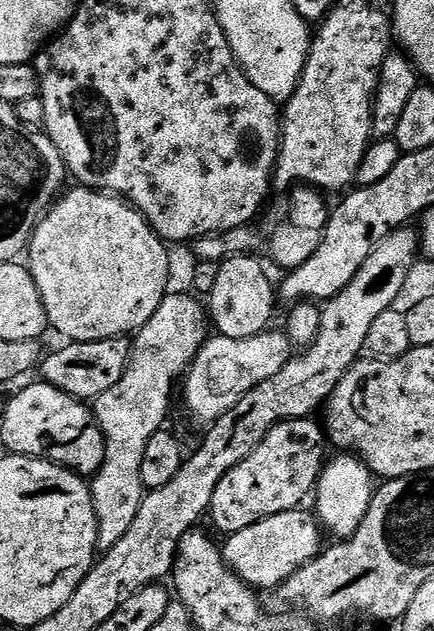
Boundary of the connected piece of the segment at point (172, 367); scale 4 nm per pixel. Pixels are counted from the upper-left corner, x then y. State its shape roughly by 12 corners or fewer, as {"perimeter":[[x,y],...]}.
{"perimeter":[[191,293],[136,331],[122,380],[94,400],[104,463],[96,544],[130,532],[146,440],[210,337]]}

